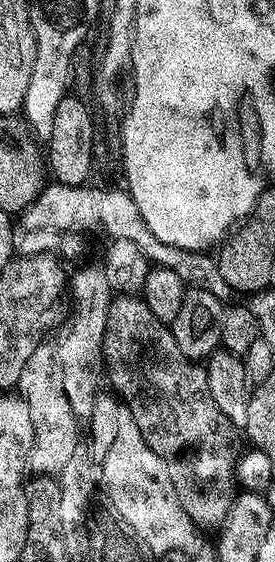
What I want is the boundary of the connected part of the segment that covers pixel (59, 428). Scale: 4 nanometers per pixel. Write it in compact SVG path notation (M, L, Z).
M31 355L22 377L18 380L17 388L31 414L33 427L33 446L29 450L28 471L56 477L63 470L63 466L67 466L67 462L71 462L73 455L79 451L77 444L79 423L71 412L71 405L67 402L67 394L63 390L63 369L59 358Z

